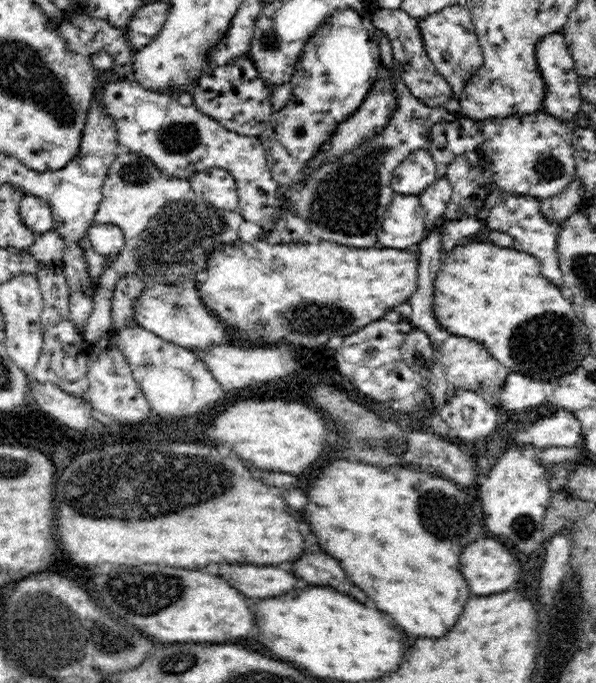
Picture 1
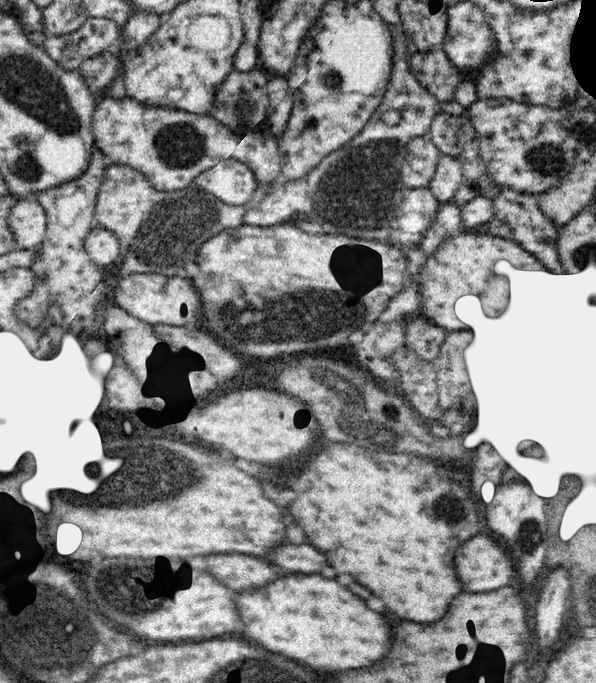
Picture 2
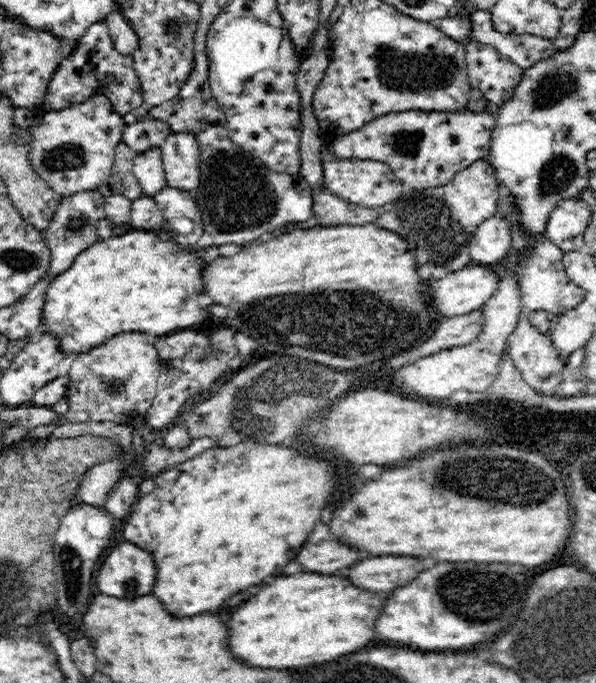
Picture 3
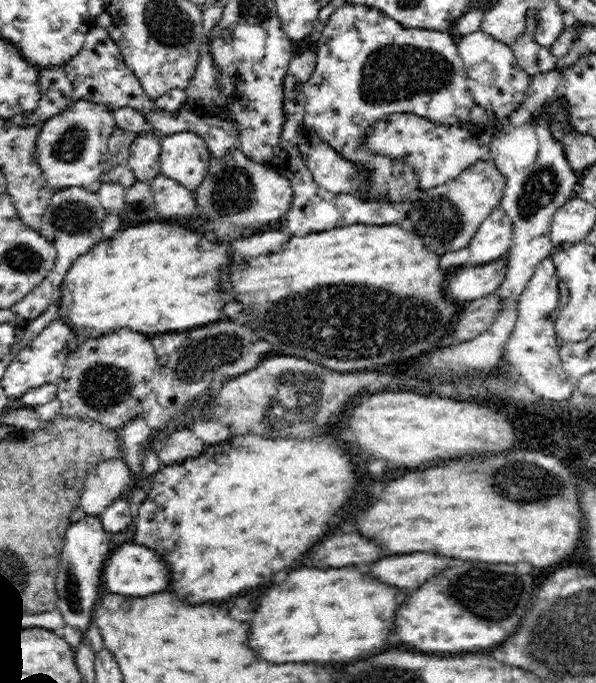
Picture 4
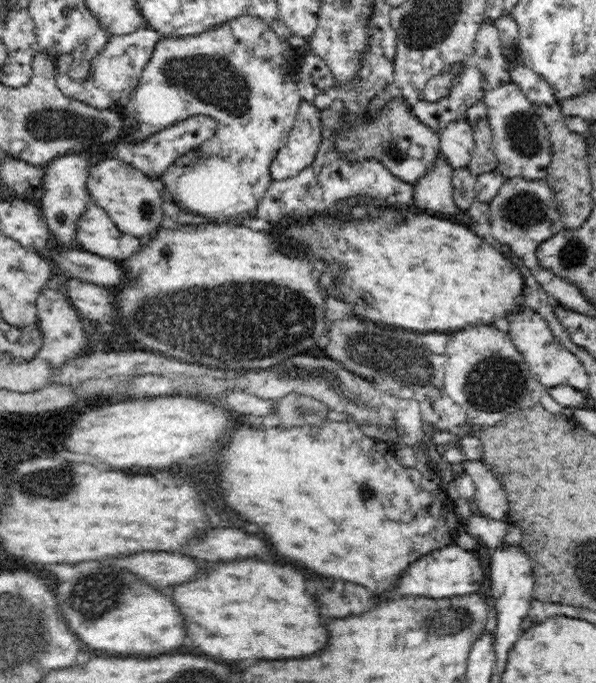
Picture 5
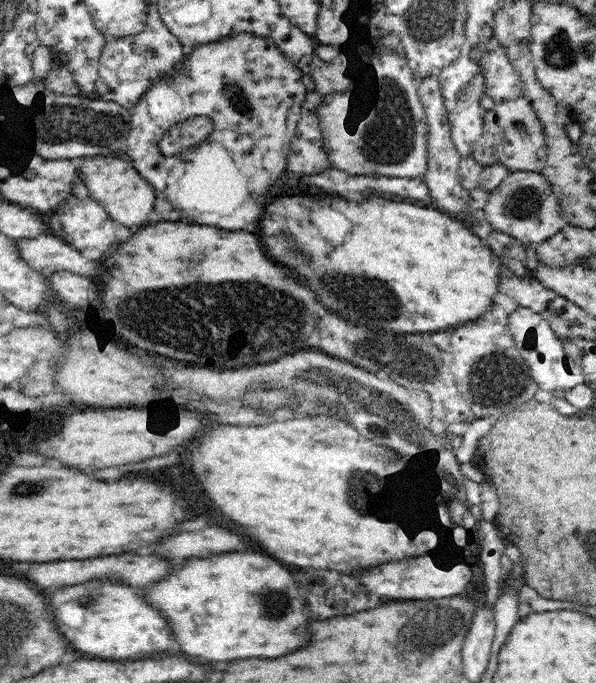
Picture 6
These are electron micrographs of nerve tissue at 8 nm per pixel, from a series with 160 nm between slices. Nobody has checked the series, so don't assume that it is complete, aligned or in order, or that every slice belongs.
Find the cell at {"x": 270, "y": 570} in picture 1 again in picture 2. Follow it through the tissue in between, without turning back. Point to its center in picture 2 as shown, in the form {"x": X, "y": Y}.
{"x": 241, "y": 573}

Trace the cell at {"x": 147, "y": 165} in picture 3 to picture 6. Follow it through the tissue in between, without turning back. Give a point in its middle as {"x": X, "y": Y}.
{"x": 466, "y": 117}

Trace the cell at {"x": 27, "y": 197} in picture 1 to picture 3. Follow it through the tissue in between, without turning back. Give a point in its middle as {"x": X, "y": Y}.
{"x": 565, "y": 227}

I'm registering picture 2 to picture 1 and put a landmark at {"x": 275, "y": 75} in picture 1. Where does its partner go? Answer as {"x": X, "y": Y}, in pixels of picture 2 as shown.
{"x": 270, "y": 80}

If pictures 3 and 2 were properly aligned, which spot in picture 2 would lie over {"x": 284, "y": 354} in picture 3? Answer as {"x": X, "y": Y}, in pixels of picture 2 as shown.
{"x": 316, "y": 349}

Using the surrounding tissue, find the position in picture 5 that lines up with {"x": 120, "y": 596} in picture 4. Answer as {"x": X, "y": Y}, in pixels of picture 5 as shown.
{"x": 475, "y": 596}

